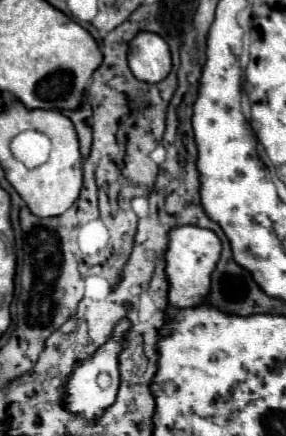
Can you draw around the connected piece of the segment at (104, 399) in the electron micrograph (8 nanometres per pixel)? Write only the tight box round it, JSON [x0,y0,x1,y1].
[65,319,129,419]

